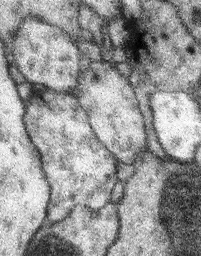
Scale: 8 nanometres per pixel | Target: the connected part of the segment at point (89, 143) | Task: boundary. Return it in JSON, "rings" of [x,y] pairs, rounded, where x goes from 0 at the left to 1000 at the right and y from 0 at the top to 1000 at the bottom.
{"rings":[[[204,340],[149,391],[129,395],[129,504],[169,563],[199,578],[219,625],[219,672],[259,719],[259,797],[239,805],[239,859],[299,867],[338,848],[358,813],[388,797],[438,797],[448,813],[507,813],[557,766],[557,734],[587,711],[587,617],[517,570],[512,551],[458,500],[438,438],[398,414],[388,379],[343,359],[313,363]]]}

